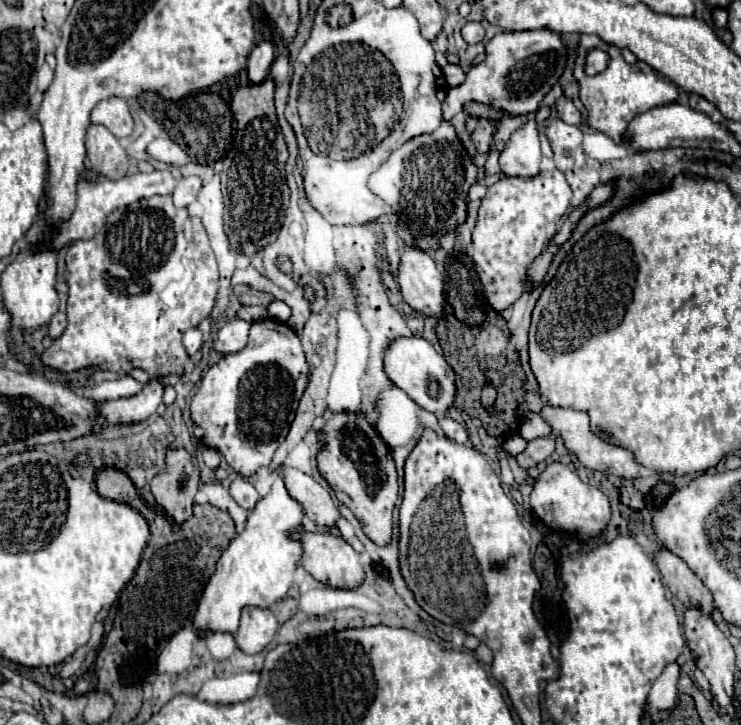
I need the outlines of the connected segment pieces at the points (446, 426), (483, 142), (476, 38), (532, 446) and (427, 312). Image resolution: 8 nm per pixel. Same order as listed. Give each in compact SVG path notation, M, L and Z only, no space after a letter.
M442 418L440 420L440 428L454 442L458 442L458 444L466 444L468 442L468 434L466 434L466 430L464 430L464 426L460 422L456 422L452 418Z
M468 118L466 120L466 132L472 138L476 150L480 154L490 152L492 144L494 144L494 122L490 118Z
M466 22L466 26L462 28L462 36L469 44L477 44L484 40L484 28L478 22Z
M550 434L550 436L544 436L544 438L534 438L528 442L528 448L518 454L518 464L522 468L532 468L536 466L538 462L544 462L556 448L556 436Z
M404 246L400 252L398 284L404 300L424 316L442 316L444 276L434 260L416 246Z

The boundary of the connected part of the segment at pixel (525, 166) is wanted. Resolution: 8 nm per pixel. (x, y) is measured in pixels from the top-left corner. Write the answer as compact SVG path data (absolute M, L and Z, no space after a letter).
M528 120L504 144L504 150L500 152L500 168L506 176L532 178L540 172L540 160L542 152L536 122Z

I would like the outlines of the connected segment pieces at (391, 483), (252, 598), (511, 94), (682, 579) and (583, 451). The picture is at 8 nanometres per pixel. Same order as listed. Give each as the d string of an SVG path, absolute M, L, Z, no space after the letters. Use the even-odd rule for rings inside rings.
M340 412L332 414L318 430L318 444L316 464L322 478L334 488L336 498L354 512L364 534L376 544L386 544L392 538L392 512L398 498L396 466L386 442L368 424L364 414Z
M278 478L272 484L270 494L266 494L248 516L244 532L238 534L222 552L216 572L210 576L204 588L194 614L194 628L200 636L208 632L234 634L238 630L238 620L244 606L254 604L258 608L270 608L274 602L286 596L302 556L302 544L288 538L288 532L302 528L302 514L304 510L288 496L282 478Z
M550 30L500 32L486 44L486 60L470 68L466 82L447 90L442 105L443 119L450 121L468 101L490 104L494 110L508 112L512 118L536 112L552 84L558 82L564 64L566 46L558 34Z
M660 548L654 560L658 564L664 584L674 596L678 596L684 606L700 606L704 612L710 612L714 608L712 594L682 558L678 558L668 548Z
M544 406L542 408L542 418L552 426L552 430L556 434L560 434L564 438L564 444L568 448L568 452L576 454L578 460L590 468L590 470L600 470L606 474L614 474L620 478L638 478L640 476L640 464L634 456L634 452L626 446L618 446L612 444L608 440L604 440L598 432L592 432L590 428L590 418L586 412L576 412L570 408L554 408L554 406Z

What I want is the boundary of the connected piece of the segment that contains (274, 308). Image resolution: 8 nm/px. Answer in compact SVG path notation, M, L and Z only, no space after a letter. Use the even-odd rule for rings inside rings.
M274 300L270 306L268 306L268 316L274 318L274 320L280 320L280 322L286 322L290 318L290 308L280 302L280 300Z

